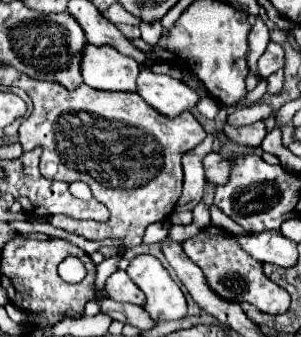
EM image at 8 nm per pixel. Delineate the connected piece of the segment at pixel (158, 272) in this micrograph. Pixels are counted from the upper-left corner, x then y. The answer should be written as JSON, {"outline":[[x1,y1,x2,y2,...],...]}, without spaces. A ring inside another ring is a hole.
{"outline":[[137,255,129,265,129,275,131,281,145,293,145,311,155,321,185,317,185,295,157,257]]}

